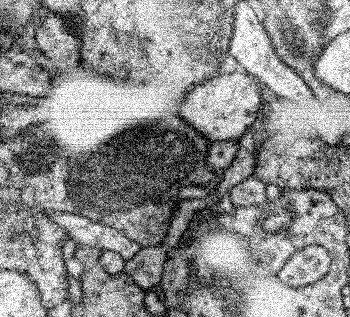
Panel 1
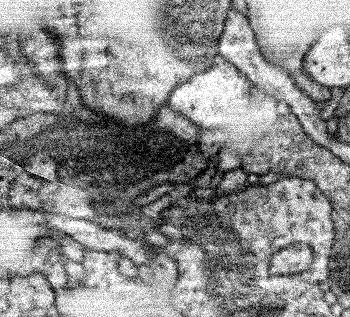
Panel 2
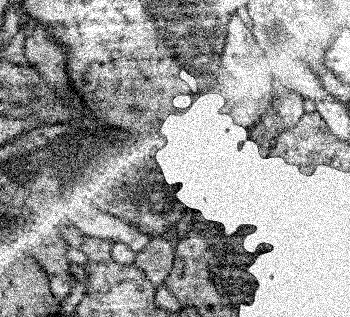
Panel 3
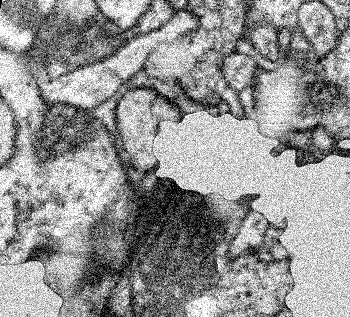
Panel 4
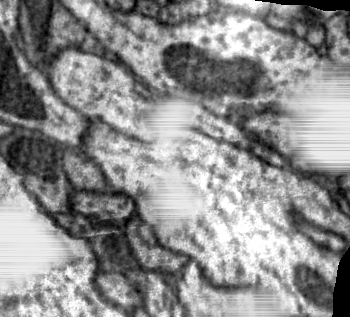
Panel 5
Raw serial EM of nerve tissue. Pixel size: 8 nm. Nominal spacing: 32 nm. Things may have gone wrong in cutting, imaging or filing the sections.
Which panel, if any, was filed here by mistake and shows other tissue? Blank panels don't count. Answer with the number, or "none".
5

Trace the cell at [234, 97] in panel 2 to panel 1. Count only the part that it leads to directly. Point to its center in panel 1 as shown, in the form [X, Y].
[222, 109]

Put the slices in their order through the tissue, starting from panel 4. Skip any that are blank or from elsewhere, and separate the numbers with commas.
4, 1, 3, 2

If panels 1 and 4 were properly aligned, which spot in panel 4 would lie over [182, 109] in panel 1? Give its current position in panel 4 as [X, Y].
[142, 164]

